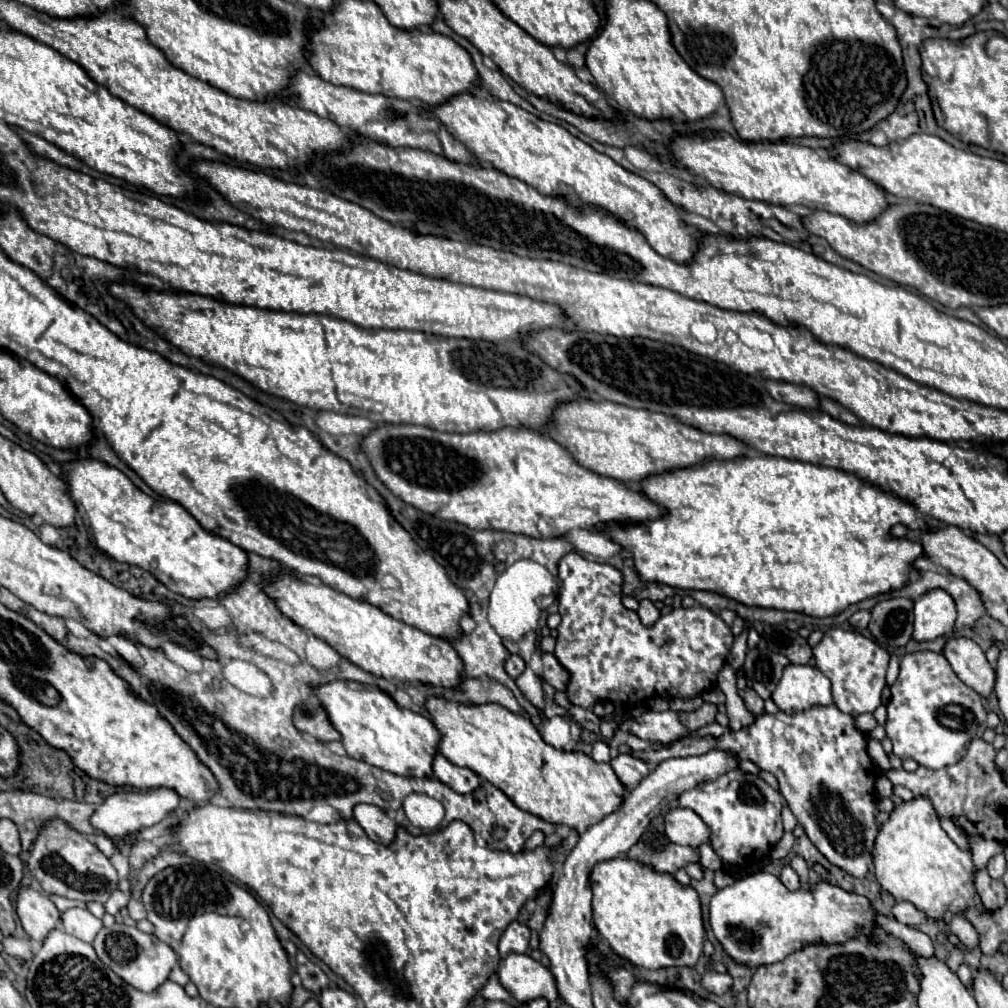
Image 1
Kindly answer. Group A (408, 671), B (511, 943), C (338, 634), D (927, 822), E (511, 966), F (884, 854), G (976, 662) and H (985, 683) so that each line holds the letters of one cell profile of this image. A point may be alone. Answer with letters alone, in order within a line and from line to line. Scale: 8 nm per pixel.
A C
B
D F
E
G H

